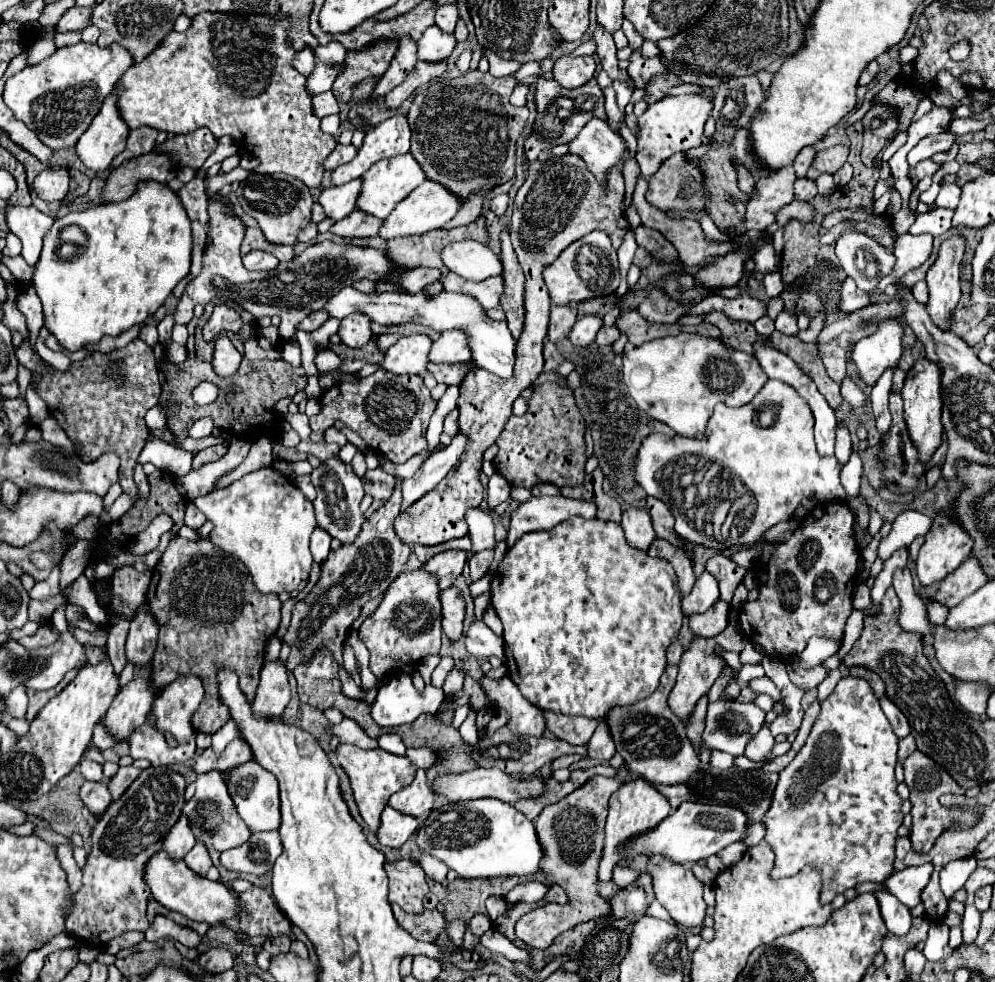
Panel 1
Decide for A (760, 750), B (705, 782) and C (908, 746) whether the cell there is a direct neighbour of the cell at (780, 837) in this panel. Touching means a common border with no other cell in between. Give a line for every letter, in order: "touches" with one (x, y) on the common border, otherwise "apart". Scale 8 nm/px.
A: apart
B: touches (771, 797)
C: touches (897, 751)

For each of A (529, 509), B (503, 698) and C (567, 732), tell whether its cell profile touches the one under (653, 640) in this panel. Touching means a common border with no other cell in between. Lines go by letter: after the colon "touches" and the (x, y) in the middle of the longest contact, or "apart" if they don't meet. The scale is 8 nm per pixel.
A: touches (553, 527)
B: touches (523, 695)
C: touches (571, 715)

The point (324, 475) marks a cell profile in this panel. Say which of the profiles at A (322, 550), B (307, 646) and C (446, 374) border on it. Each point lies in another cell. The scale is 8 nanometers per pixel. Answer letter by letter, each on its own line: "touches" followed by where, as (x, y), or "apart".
A: touches (326, 531)
B: touches (357, 534)
C: apart

